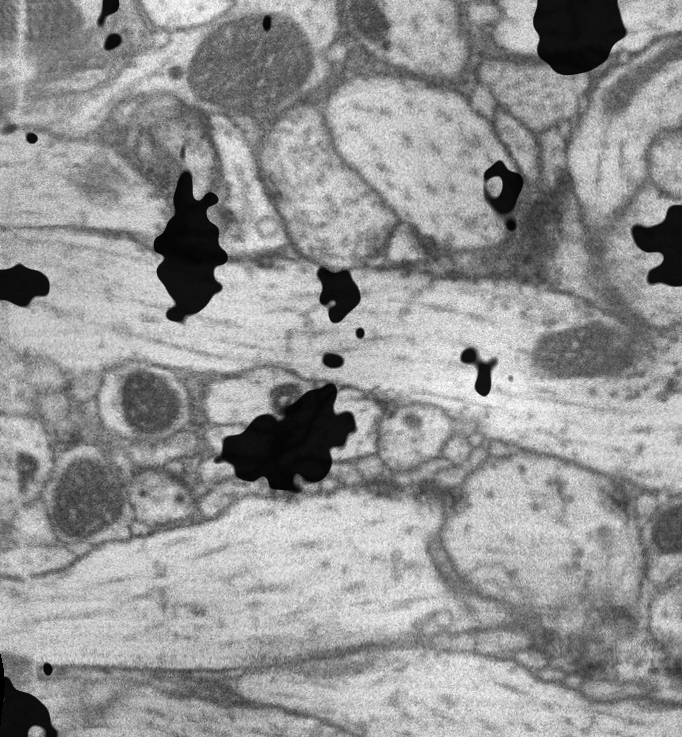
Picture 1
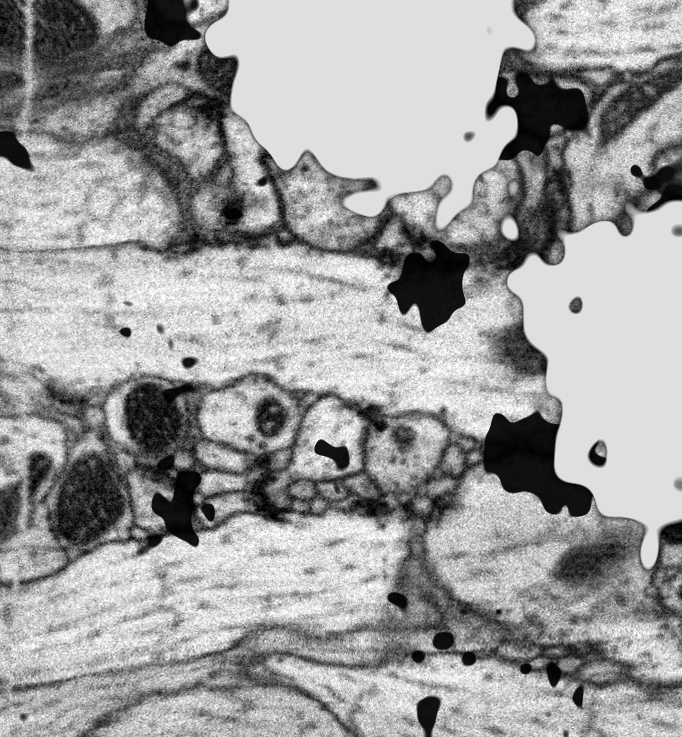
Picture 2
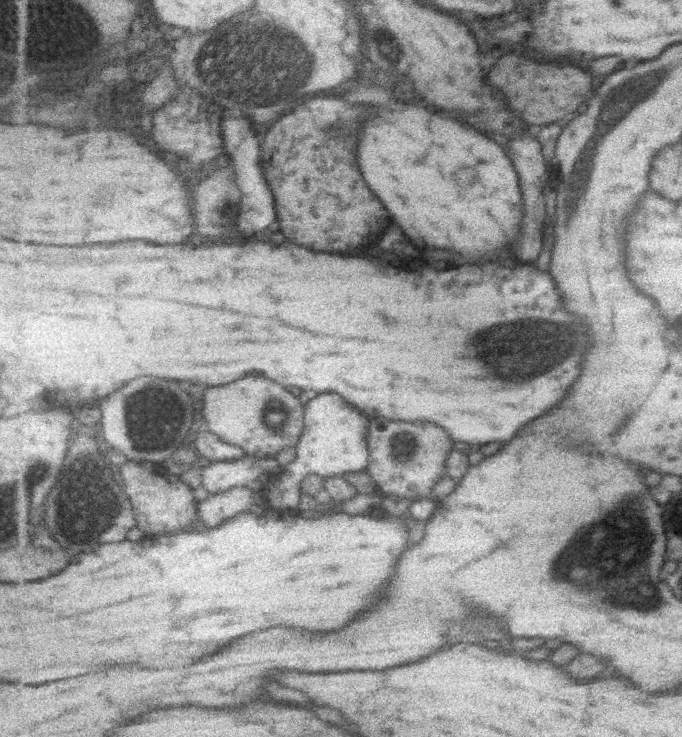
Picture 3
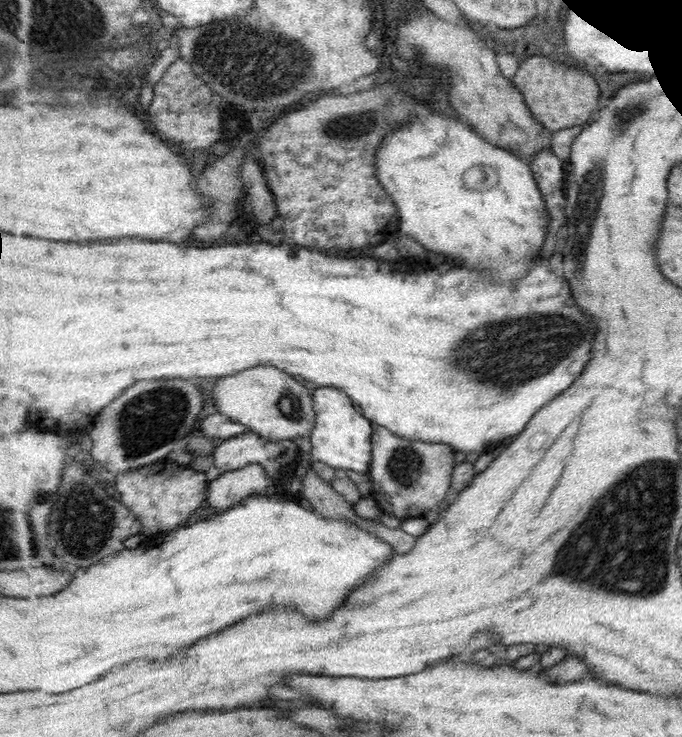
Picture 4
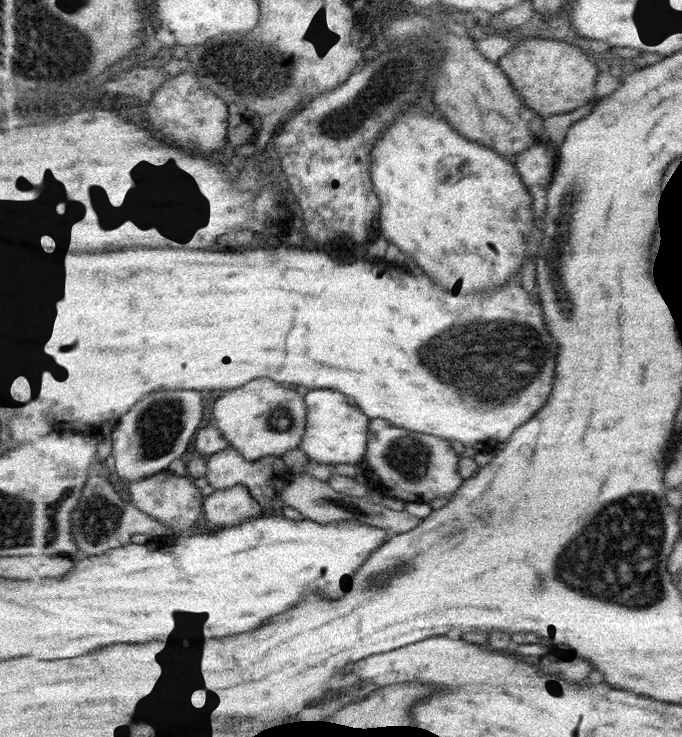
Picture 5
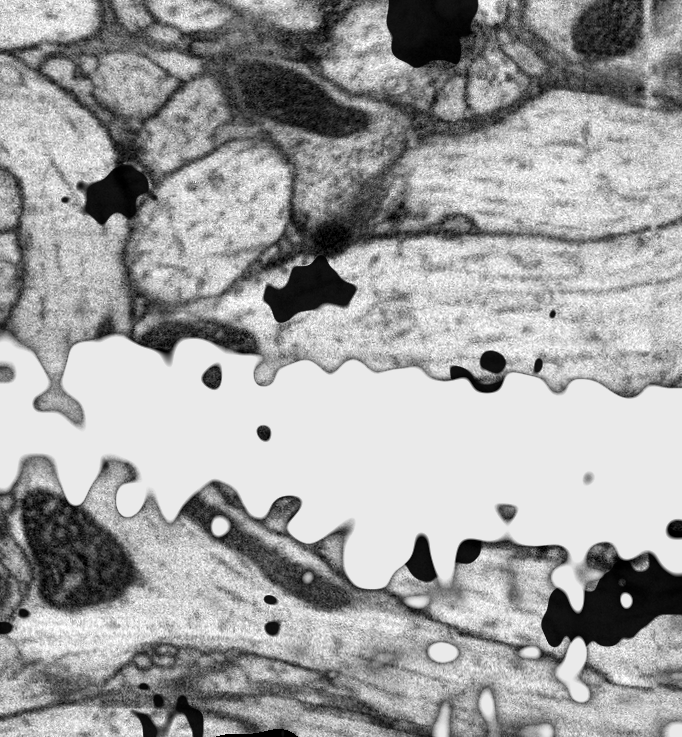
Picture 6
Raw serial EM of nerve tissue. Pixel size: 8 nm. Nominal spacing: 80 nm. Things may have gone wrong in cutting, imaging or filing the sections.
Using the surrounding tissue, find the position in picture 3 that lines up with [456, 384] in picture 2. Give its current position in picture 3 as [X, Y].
[454, 387]

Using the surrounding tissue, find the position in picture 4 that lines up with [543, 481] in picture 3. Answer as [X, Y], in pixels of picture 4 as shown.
[561, 463]

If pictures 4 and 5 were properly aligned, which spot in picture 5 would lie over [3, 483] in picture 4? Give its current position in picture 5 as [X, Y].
[28, 480]

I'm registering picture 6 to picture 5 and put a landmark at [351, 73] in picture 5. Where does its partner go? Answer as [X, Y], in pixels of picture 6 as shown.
[333, 79]

